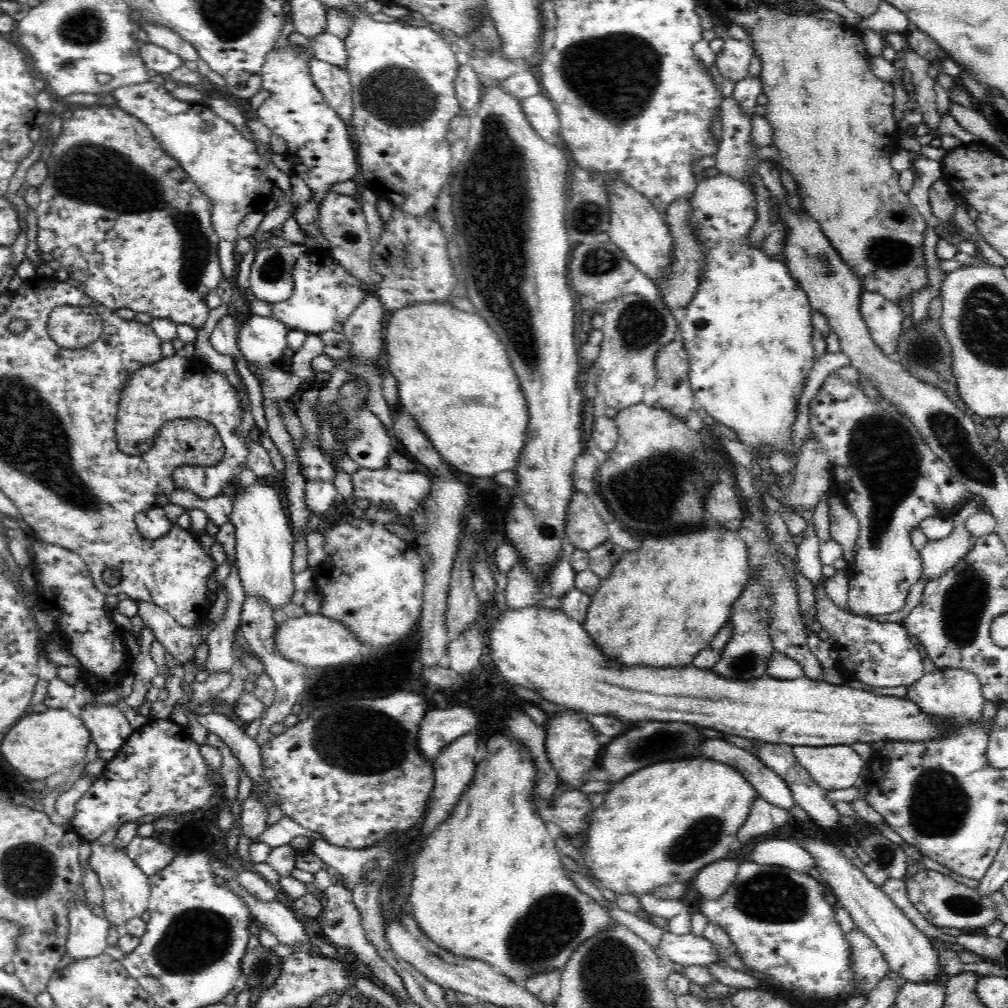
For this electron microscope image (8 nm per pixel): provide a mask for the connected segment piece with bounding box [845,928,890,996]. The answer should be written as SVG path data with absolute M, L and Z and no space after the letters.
M854 928L845 935L851 952L854 979L856 979L856 992L854 996L870 994L881 978L890 971L884 954L877 948L874 940L866 935L860 928Z

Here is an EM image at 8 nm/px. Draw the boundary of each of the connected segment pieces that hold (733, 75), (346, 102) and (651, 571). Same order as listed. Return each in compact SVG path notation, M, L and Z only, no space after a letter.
M729 37L724 41L721 51L716 54L715 64L722 76L737 83L748 77L754 55L754 49L749 40Z
M318 59L309 60L309 67L314 84L320 89L320 94L324 95L324 102L351 126L353 96L347 69Z
M711 523L700 526L698 532L690 532L690 534L676 534L670 538L648 538L644 540L642 548L635 551L628 550L620 556L618 564L612 568L610 576L603 580L598 590L591 595L591 603L588 608L586 620L583 627L588 631L592 640L596 640L596 644L600 646L600 650L608 656L608 660L624 666L624 668L632 668L632 666L650 666L650 668L684 668L686 664L690 664L694 660L694 656L704 650L710 644L712 638L720 632L720 628L727 625L727 620L734 606L735 600L747 585L750 576L750 562L747 559L746 543L740 537L740 526L732 524L720 524L715 526Z

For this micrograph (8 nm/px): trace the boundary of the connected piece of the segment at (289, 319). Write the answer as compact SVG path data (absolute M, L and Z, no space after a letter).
M312 247L304 256L300 256L292 276L295 284L292 296L271 305L272 314L292 330L317 335L332 330L336 324L345 323L365 299L359 280L342 268L328 249Z

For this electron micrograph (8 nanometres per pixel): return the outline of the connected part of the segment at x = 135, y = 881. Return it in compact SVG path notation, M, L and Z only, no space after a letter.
M96 841L90 842L92 854L89 858L92 869L97 872L103 887L103 909L105 919L111 926L117 926L118 930L123 931L124 924L133 918L140 918L148 910L151 889L149 877L142 872L141 868L136 867L136 862L128 857L127 851L114 849L112 844L100 846Z

